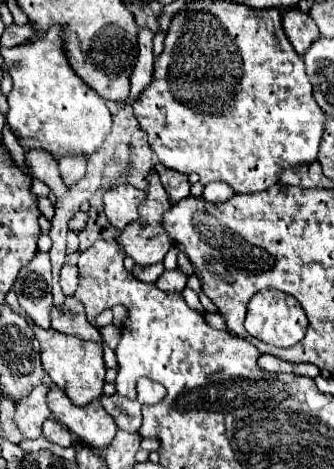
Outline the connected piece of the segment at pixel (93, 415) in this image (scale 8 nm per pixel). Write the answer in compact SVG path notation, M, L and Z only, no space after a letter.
M50 383L48 393L48 405L54 417L66 425L72 433L76 433L86 445L94 449L106 449L116 433L114 419L104 411L100 401L92 401L86 405L86 409L78 409L62 389L58 389L54 383Z

